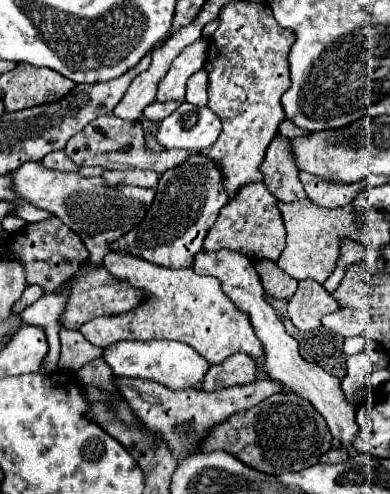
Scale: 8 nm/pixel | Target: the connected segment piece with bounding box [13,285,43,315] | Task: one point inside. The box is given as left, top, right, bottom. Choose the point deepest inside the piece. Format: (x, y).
(33, 293)

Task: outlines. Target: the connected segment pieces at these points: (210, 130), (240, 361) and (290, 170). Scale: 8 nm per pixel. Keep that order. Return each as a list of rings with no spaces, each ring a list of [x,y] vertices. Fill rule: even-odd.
[[[183,101],[169,117],[159,123],[157,141],[165,149],[205,151],[221,133],[221,121],[209,107],[195,107]]]
[[[235,353],[229,359],[225,359],[219,365],[211,365],[205,379],[203,379],[203,391],[211,393],[217,389],[233,387],[233,385],[247,385],[255,381],[257,365],[255,359],[251,359],[245,353]]]
[[[275,137],[269,143],[259,171],[263,173],[263,183],[279,201],[295,203],[305,199],[305,191],[299,181],[299,171],[291,159],[289,143],[285,137]]]

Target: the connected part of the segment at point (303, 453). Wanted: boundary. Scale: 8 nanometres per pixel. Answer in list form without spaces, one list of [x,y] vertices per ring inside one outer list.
[[[275,393],[259,405],[229,417],[225,423],[221,423],[221,427],[213,429],[213,435],[205,439],[203,449],[225,451],[257,471],[281,475],[317,465],[319,457],[323,455],[323,443],[327,453],[331,449],[331,439],[333,437],[327,431],[323,417],[315,411],[315,407],[311,407],[309,401],[301,399],[297,393]]]

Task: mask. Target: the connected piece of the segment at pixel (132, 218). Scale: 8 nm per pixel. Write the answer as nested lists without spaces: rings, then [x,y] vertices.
[[[23,163],[11,175],[11,189],[17,199],[27,201],[39,209],[47,209],[57,215],[67,227],[71,227],[77,235],[81,235],[87,251],[89,263],[99,269],[103,267],[103,257],[111,251],[111,243],[115,239],[129,233],[141,219],[145,211],[153,203],[153,189],[141,187],[109,187],[99,177],[81,177],[79,173],[63,173],[49,171],[41,163]]]

